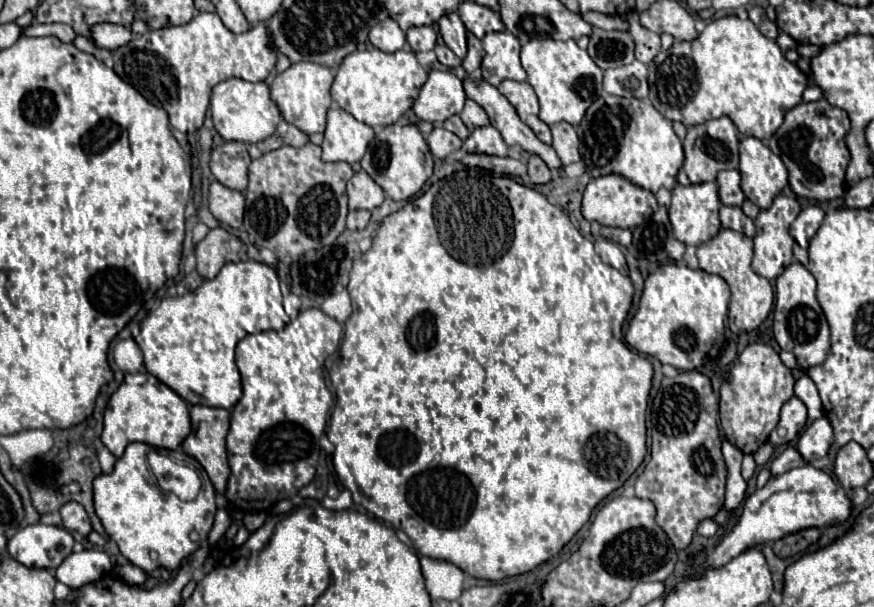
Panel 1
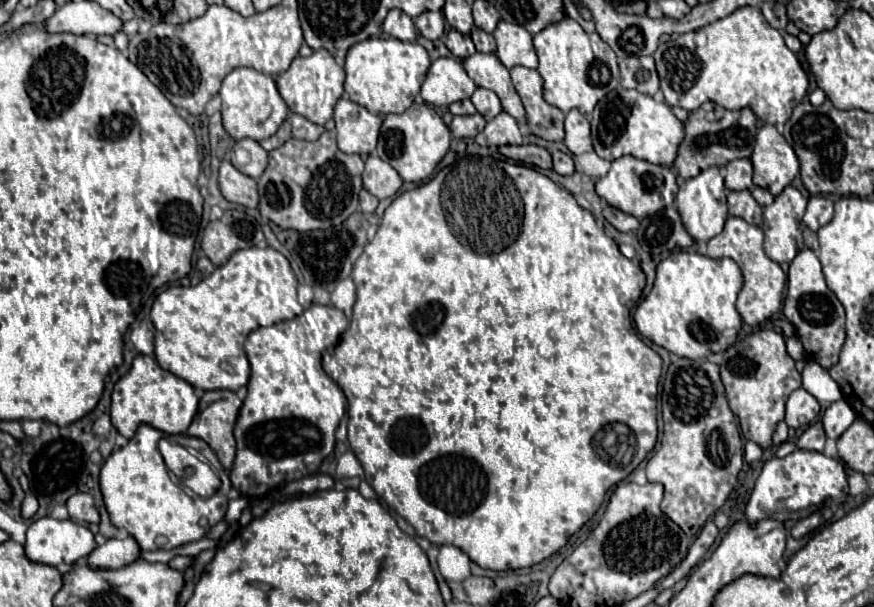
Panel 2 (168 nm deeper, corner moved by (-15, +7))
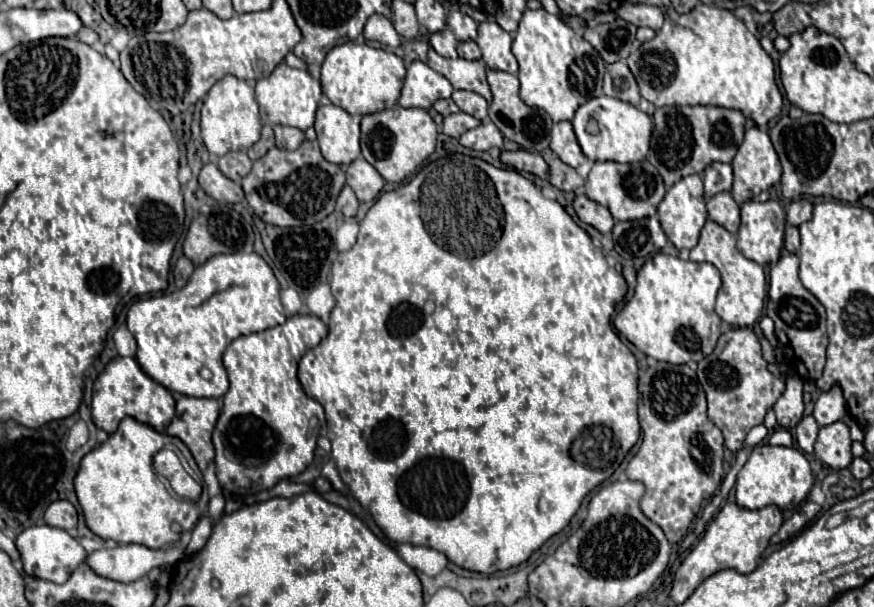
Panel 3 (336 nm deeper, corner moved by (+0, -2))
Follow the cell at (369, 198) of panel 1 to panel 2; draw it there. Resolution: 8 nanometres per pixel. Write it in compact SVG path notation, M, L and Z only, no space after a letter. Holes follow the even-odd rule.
M371 155L365 161L365 171L363 171L363 187L375 195L377 199L393 197L401 189L403 181L399 173L385 161L381 161L377 155Z

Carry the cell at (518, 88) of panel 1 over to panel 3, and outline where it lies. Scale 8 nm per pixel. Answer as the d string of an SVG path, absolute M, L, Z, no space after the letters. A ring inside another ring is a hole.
M486 68L486 78L488 78L488 86L492 92L492 102L488 106L488 116L490 120L498 126L498 130L512 142L516 142L518 146L522 146L524 150L530 152L544 152L548 148L548 134L552 130L552 118L540 110L540 108L532 108L528 104L522 102L518 90L520 90L520 82L516 74L510 72L500 72L500 70L490 70Z

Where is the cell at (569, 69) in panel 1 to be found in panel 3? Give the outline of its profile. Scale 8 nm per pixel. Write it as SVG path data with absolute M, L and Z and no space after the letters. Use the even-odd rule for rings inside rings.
M544 8L524 12L514 34L512 52L520 66L520 98L528 106L546 110L554 122L572 120L580 104L588 98L602 96L602 76L606 70L604 60L596 54L590 42L568 28L558 16L548 14Z

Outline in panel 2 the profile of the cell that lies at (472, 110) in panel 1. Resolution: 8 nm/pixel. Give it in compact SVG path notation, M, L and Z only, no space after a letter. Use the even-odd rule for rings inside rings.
M477 89L471 95L471 101L473 101L475 109L485 117L485 121L491 121L491 117L497 117L501 113L499 97L489 89Z

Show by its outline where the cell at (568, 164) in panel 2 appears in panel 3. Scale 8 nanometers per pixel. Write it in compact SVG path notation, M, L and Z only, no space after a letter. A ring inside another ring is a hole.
M552 158L548 160L550 166L550 184L564 190L564 192L574 192L576 188L584 186L584 178L568 164L560 162L560 158Z

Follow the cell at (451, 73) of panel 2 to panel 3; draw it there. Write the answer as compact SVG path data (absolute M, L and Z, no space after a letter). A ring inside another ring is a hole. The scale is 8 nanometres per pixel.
M414 60L406 68L406 78L398 102L404 108L430 108L440 98L450 98L454 92L452 84L428 64Z

